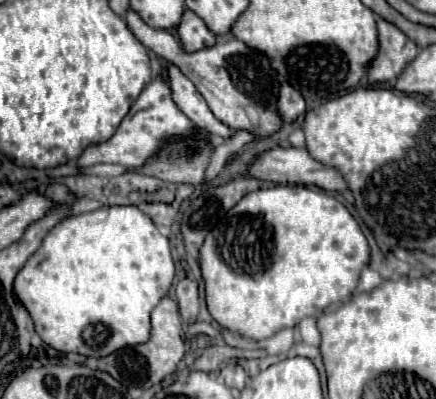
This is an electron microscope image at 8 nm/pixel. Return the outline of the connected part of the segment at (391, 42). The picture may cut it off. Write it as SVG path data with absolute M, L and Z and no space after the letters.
M377 16L379 50L377 56L367 64L369 84L383 84L405 70L405 66L415 58L419 48L411 42L399 28Z

